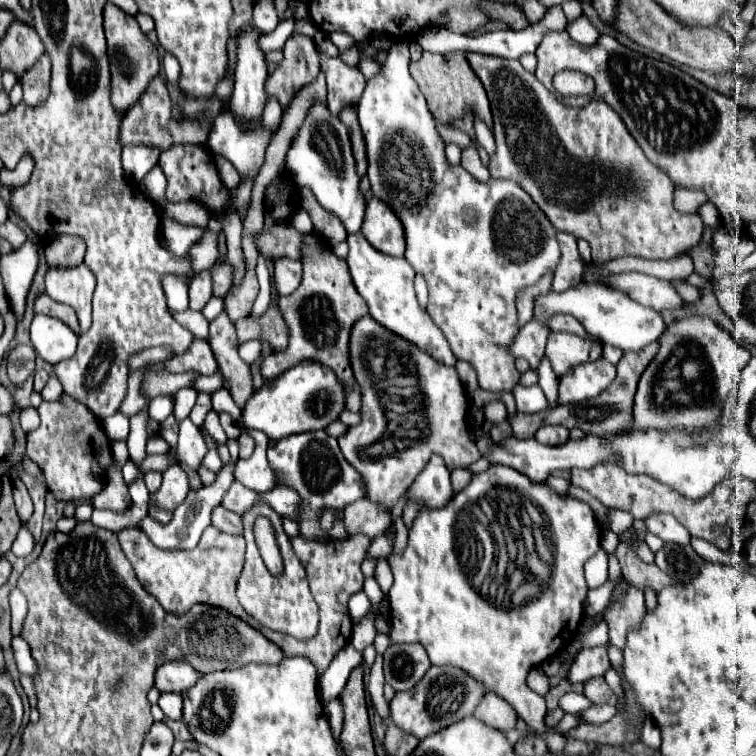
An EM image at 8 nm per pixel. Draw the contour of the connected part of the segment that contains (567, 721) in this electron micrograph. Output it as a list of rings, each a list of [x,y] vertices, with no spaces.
[[[564,714],[562,720],[558,722],[558,726],[554,726],[550,730],[556,734],[564,734],[566,730],[572,730],[576,724],[578,724],[578,714]]]

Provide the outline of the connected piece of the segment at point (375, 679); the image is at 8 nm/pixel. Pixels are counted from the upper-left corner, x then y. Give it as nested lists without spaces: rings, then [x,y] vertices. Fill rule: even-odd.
[[[378,654],[372,668],[370,668],[370,680],[368,680],[368,692],[370,692],[370,698],[372,698],[372,704],[378,712],[378,716],[386,722],[388,720],[388,704],[384,700],[384,694],[382,694],[382,688],[384,688],[384,674],[382,674],[382,656]]]

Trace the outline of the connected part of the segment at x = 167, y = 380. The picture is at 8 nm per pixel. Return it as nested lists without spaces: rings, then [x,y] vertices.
[[[148,370],[144,372],[144,384],[142,384],[142,396],[156,398],[156,396],[166,396],[166,394],[176,394],[180,388],[184,388],[199,374],[190,371],[186,376],[182,374],[172,374],[166,370]]]

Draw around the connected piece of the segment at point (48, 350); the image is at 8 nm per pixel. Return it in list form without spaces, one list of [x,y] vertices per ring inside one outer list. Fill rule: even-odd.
[[[44,314],[34,316],[30,326],[30,340],[36,352],[52,366],[72,358],[78,346],[78,336],[66,324]]]

